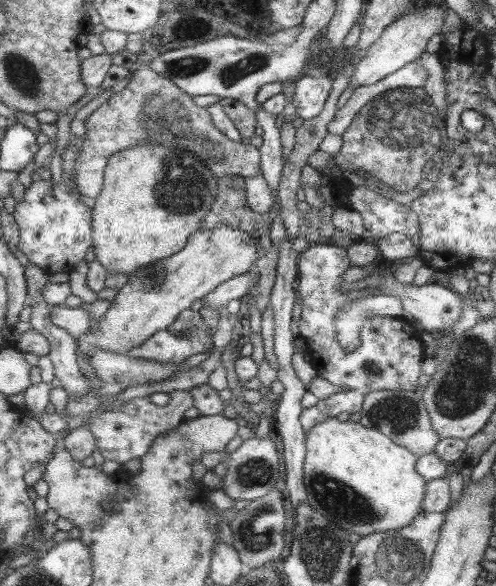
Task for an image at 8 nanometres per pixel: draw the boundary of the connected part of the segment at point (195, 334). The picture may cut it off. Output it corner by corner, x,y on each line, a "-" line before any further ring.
190,309
179,312
171,327
155,332
139,346
129,348
126,354
157,363
179,364
191,355
205,353
212,347
211,327
205,327
205,318
201,317
202,314

